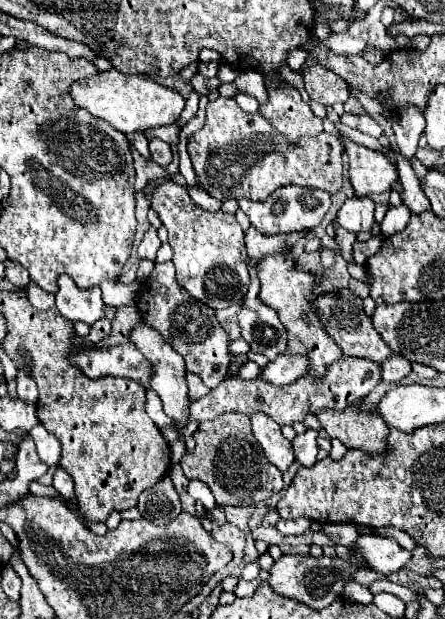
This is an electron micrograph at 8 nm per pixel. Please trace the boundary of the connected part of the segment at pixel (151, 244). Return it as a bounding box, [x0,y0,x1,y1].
[139,227,161,261]

